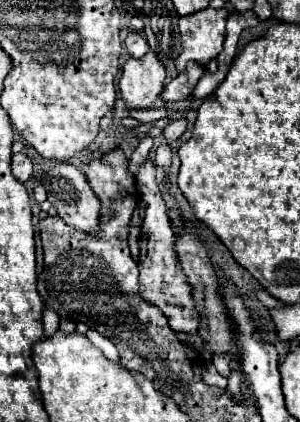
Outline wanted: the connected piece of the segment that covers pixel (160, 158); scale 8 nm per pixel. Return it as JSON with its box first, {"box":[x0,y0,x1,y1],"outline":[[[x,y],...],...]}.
{"box":[155,145,171,169],"outline":[[[161,145],[161,147],[157,147],[157,151],[155,151],[155,163],[159,165],[159,167],[163,167],[163,169],[169,169],[169,165],[171,165],[171,147],[169,145]]]}

